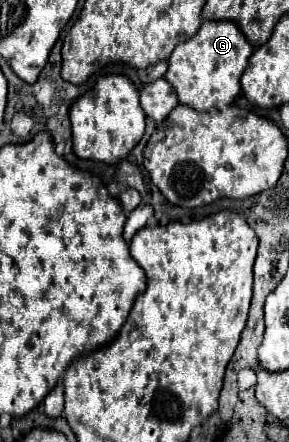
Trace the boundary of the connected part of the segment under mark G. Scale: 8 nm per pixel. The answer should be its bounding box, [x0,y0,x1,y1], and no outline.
[164,20,254,110]

